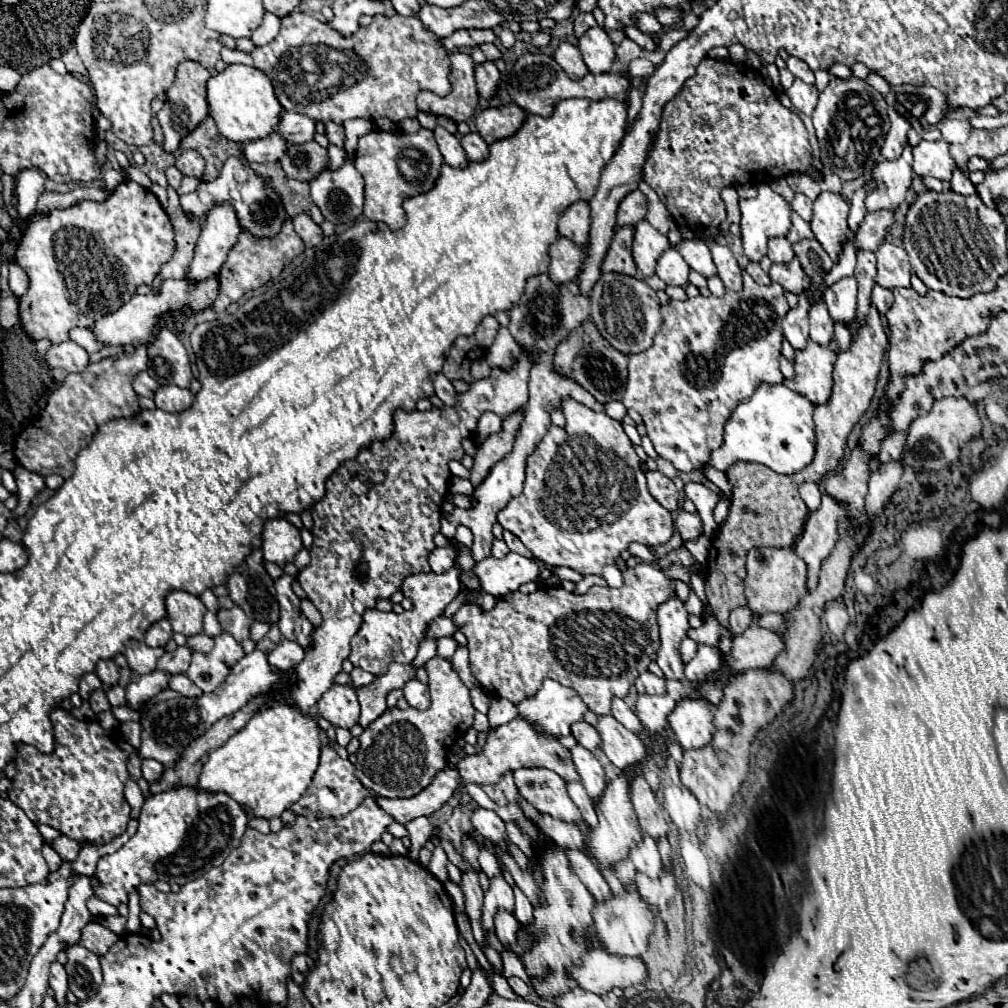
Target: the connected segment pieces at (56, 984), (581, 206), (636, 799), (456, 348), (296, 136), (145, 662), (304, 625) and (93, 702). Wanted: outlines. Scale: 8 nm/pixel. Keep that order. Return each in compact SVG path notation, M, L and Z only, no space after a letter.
M54 961L52 967L50 967L52 975L50 975L50 987L54 989L54 999L60 1007L64 1007L68 1001L66 1001L66 993L68 993L68 979L66 979L66 971L64 967Z
M580 199L574 205L570 205L570 209L566 209L566 213L562 213L560 221L558 221L558 231L562 237L572 239L578 245L584 245L588 241L588 233L590 233L590 205L588 201Z
M642 777L632 783L632 803L638 811L638 821L640 821L640 827L644 833L648 833L656 839L666 835L668 825L666 825L662 807L658 805L656 793Z
M484 317L478 325L476 333L470 337L458 337L444 361L444 375L448 379L464 379L472 381L470 377L470 365L472 361L486 355L490 345L496 339L496 333L500 329L500 323L494 317Z
M284 111L276 131L286 133L286 137L290 137L290 141L294 143L306 143L306 141L312 141L316 135L316 121L302 113Z
M128 641L126 643L126 661L130 665L130 669L136 673L136 675L146 675L146 673L152 673L156 669L156 661L158 657L162 657L164 649L162 647L148 647L144 641Z
M280 597L280 621L278 627L282 635L300 645L308 645L314 633L314 625L300 611L300 601L296 597Z
M102 689L94 691L94 693L90 695L88 703L90 703L90 707L92 707L92 711L94 711L94 713L102 713L102 711L108 711L108 709L110 709L110 703L108 703L106 693L104 693Z

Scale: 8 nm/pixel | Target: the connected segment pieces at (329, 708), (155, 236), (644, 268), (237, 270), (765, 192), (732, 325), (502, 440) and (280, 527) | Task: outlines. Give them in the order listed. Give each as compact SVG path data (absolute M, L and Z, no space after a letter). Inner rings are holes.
M332 685L318 701L320 715L334 727L350 729L358 723L360 705L352 685Z
M124 181L122 185L118 185L118 189L114 193L108 195L108 199L104 203L94 203L94 201L82 201L80 205L74 205L74 207L68 207L68 209L62 209L62 211L52 211L48 215L34 215L28 219L28 225L26 225L26 231L24 231L24 237L22 237L22 243L16 251L16 263L28 273L30 277L30 289L26 295L20 297L20 321L22 321L22 327L24 331L28 333L28 337L32 341L38 341L38 339L50 339L52 343L62 343L62 341L68 341L68 331L74 329L74 327L88 327L92 329L94 323L104 317L104 315L110 315L114 311L118 311L126 301L130 301L130 297L136 293L136 287L138 285L152 285L154 277L160 273L160 267L172 259L172 253L176 249L176 243L174 243L174 233L172 233L172 223L166 215L166 211L162 209L160 201L156 199L154 193L146 191L144 187L140 187L138 183L134 181Z
M638 221L634 225L634 247L632 255L638 265L638 271L642 277L650 277L656 273L656 261L658 257L670 247L666 235L658 233L648 221Z
M290 219L282 227L282 233L278 233L278 237L274 237L270 241L254 241L254 237L250 237L250 233L240 233L236 245L228 253L226 263L222 265L222 271L218 273L218 277L220 277L220 293L218 293L218 299L212 305L212 309L216 313L222 313L230 303L238 301L244 293L266 285L272 277L278 277L282 273L282 269L294 257L298 257L302 251L304 251L302 239L294 233L294 227L292 227Z
M760 185L756 199L740 201L740 211L742 211L742 221L740 221L742 245L750 261L760 261L768 251L768 239L786 237L792 227L792 213L794 213L792 205L782 195L778 195L770 185Z
M744 273L744 289L740 293L726 291L724 297L690 297L676 301L676 307L662 305L664 325L654 337L654 345L640 355L628 359L628 387L622 403L636 409L646 423L650 441L662 459L668 459L678 471L694 471L710 453L724 443L724 425L732 417L738 403L752 397L762 381L782 383L782 317L790 311L782 285L758 285Z
M518 411L514 415L508 415L504 418L502 431L490 435L486 441L482 441L482 445L478 447L476 455L474 455L474 467L472 467L472 477L470 483L474 487L478 487L486 475L490 473L490 469L502 459L506 457L506 453L510 453L512 445L514 445L514 437L518 433Z
M284 517L268 519L264 523L262 551L266 561L276 563L278 567L284 567L286 563L294 561L300 549L302 549L300 531L294 525L290 525Z

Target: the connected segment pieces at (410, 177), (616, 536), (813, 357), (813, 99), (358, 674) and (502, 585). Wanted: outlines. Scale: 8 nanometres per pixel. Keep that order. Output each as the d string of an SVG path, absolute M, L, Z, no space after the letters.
M420 129L418 133L386 133L372 131L360 137L354 167L364 177L364 215L370 221L382 221L392 231L398 231L406 223L406 215L402 209L402 201L408 197L416 197L434 187L444 157L434 141L432 131Z
M570 397L564 401L562 413L566 415L566 427L560 429L552 425L548 429L546 437L534 451L534 457L528 461L524 491L510 499L498 513L498 523L514 533L532 555L546 565L564 565L584 575L602 575L602 569L614 565L616 557L628 549L630 543L636 541L648 547L666 543L672 537L674 521L670 511L650 495L642 463L620 421L606 413L596 413Z
M808 341L806 349L796 351L794 381L784 381L784 385L806 395L814 405L822 405L832 393L834 363L836 353L830 347L822 347L814 341Z
M796 79L794 85L786 91L786 95L794 103L794 107L798 111L806 113L806 115L812 115L816 103L818 103L818 89L816 89L816 85L808 85L802 79Z
M354 669L350 675L352 675L352 681L354 681L354 687L358 687L358 689L374 683L374 679L376 679L372 673L366 673L362 669Z
M508 553L504 559L486 557L474 571L482 577L482 585L478 589L484 589L494 597L504 597L506 593L518 591L520 585L540 577L542 565L538 565L532 557Z

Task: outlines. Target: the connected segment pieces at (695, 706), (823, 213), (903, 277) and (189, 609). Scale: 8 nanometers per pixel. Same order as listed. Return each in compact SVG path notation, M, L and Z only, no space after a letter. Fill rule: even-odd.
M684 699L676 705L666 719L682 749L698 749L712 741L712 735L716 733L714 711L716 705L708 701Z
M822 193L814 201L812 231L834 263L840 261L844 243L848 239L850 205L836 193Z
M884 241L876 251L876 257L878 257L878 285L890 291L896 287L910 287L912 267L904 247Z
M170 591L166 597L166 611L174 631L186 637L202 633L202 617L206 607L196 595L186 591Z

